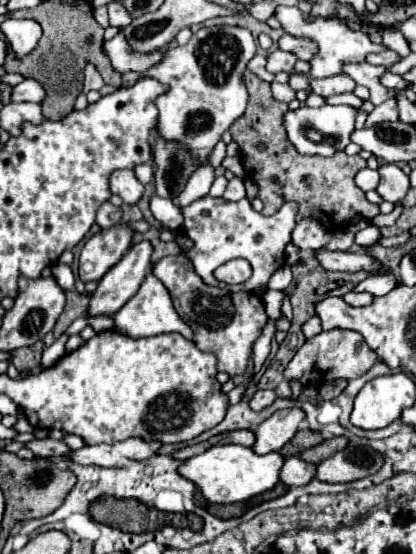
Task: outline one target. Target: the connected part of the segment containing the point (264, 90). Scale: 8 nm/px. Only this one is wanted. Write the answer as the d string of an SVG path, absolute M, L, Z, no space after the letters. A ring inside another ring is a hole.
M245 70L245 86L249 90L249 104L245 114L233 122L231 134L241 148L241 160L245 172L259 186L259 198L263 202L263 214L275 214L285 200L297 200L299 212L297 218L315 218L321 224L351 224L355 216L373 220L379 214L379 206L371 204L365 198L365 192L357 188L355 174L367 168L367 162L361 156L347 156L337 152L329 158L325 156L303 156L287 140L281 126L281 116L287 112L285 102L277 102L271 96L269 82L263 82L253 72Z

